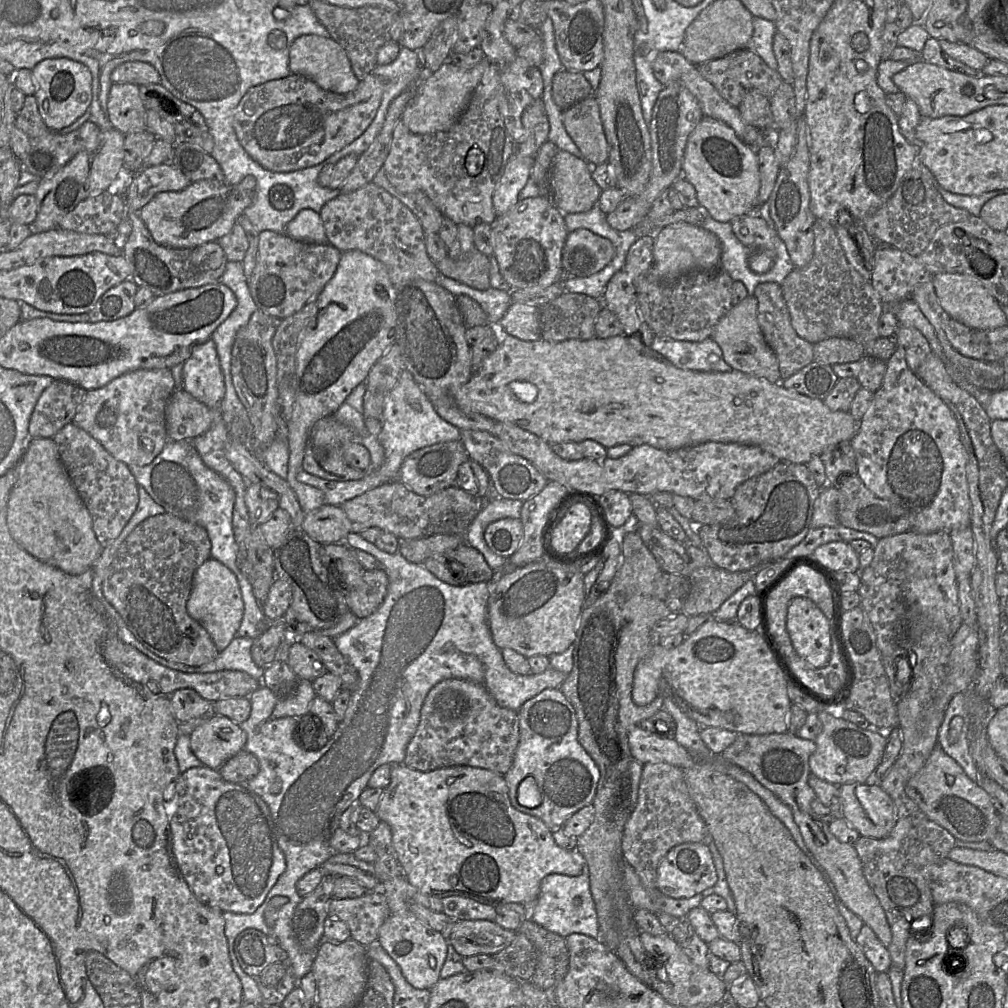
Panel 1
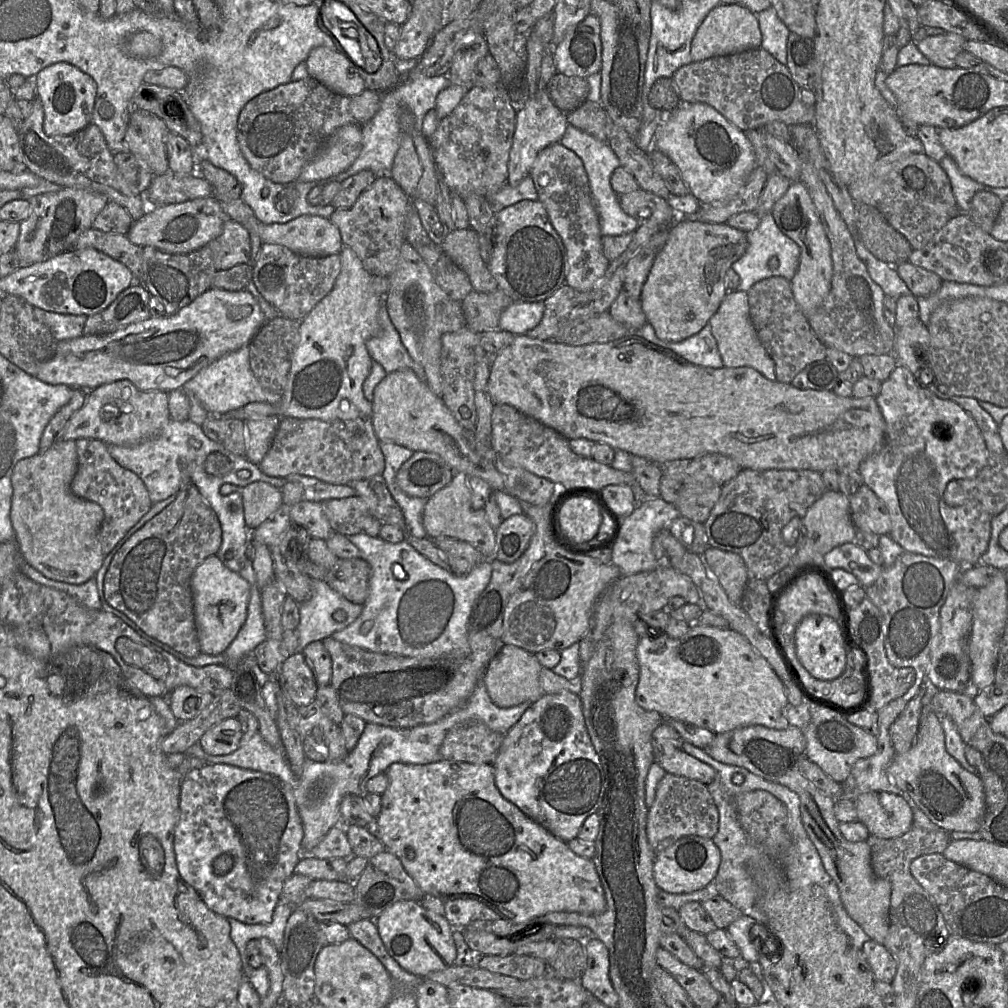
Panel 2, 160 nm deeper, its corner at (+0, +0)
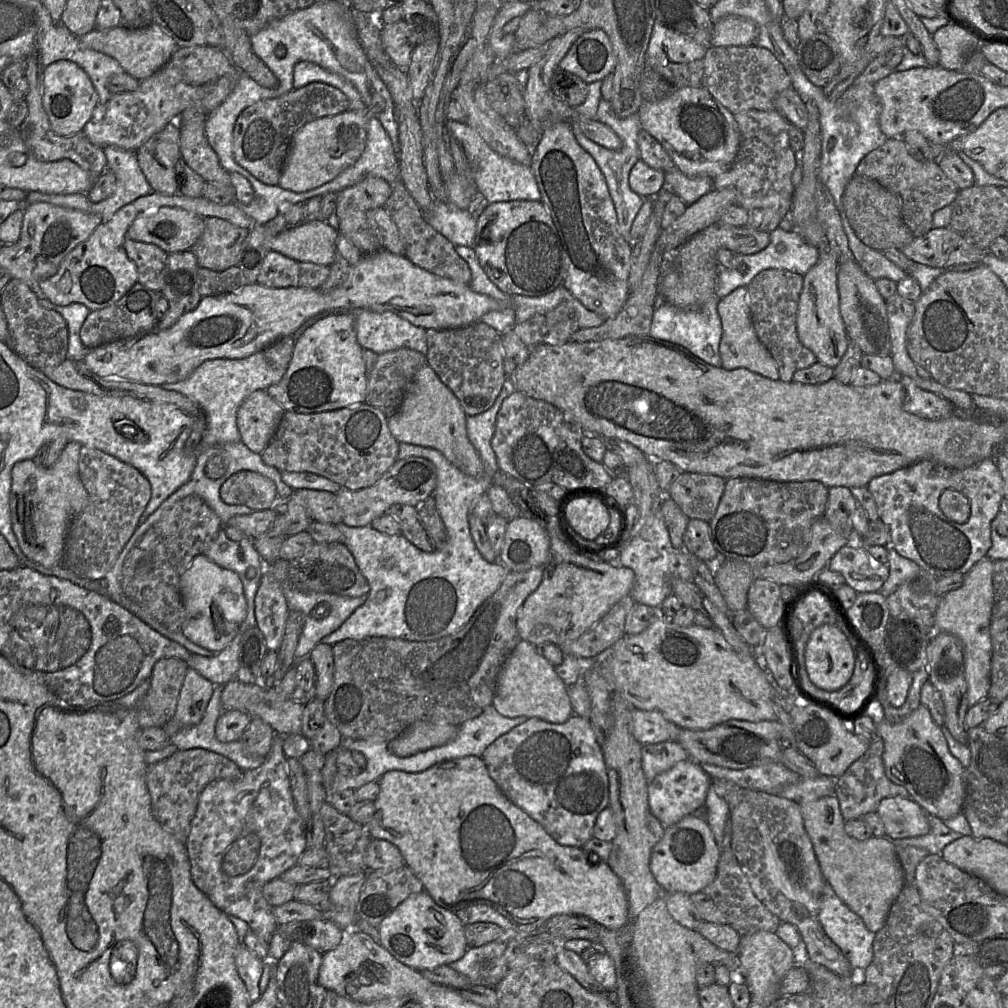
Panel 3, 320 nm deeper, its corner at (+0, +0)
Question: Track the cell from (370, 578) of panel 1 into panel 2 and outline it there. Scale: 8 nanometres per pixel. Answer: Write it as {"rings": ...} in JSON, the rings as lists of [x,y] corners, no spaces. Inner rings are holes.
{"rings":[[[362,558],[339,559],[324,581],[350,602],[364,605],[370,574],[371,567]]]}

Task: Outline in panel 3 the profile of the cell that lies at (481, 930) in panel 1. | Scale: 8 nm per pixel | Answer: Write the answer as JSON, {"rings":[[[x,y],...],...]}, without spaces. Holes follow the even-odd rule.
{"rings":[[[558,946],[555,962],[572,975],[586,990],[616,1003],[615,990],[606,989],[591,975],[587,962],[581,958],[580,954]]]}

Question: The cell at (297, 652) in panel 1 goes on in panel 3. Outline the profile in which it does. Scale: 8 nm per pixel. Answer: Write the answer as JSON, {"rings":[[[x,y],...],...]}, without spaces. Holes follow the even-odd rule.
{"rings":[[[318,643],[311,651],[311,659],[316,674],[315,697],[325,701],[332,689],[334,680],[334,657],[332,646]]]}

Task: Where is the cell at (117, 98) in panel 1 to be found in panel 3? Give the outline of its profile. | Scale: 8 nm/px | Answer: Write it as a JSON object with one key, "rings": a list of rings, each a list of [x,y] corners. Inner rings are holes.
{"rings":[[[172,121],[136,150],[136,156],[141,170],[156,193],[162,195],[179,194],[176,166],[181,159],[180,133],[180,126],[177,124],[177,121]]]}

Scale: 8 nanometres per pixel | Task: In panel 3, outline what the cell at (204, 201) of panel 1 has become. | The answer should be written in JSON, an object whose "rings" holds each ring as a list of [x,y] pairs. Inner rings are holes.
{"rings":[[[161,207],[137,217],[127,237],[154,244],[166,253],[191,250],[203,233],[205,218],[176,207]]]}

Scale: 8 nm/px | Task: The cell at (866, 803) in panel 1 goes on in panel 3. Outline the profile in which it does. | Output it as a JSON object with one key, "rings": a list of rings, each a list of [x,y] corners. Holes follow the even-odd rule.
{"rings":[[[884,798],[876,813],[884,824],[885,837],[890,840],[922,836],[930,830],[926,812],[913,799]]]}

